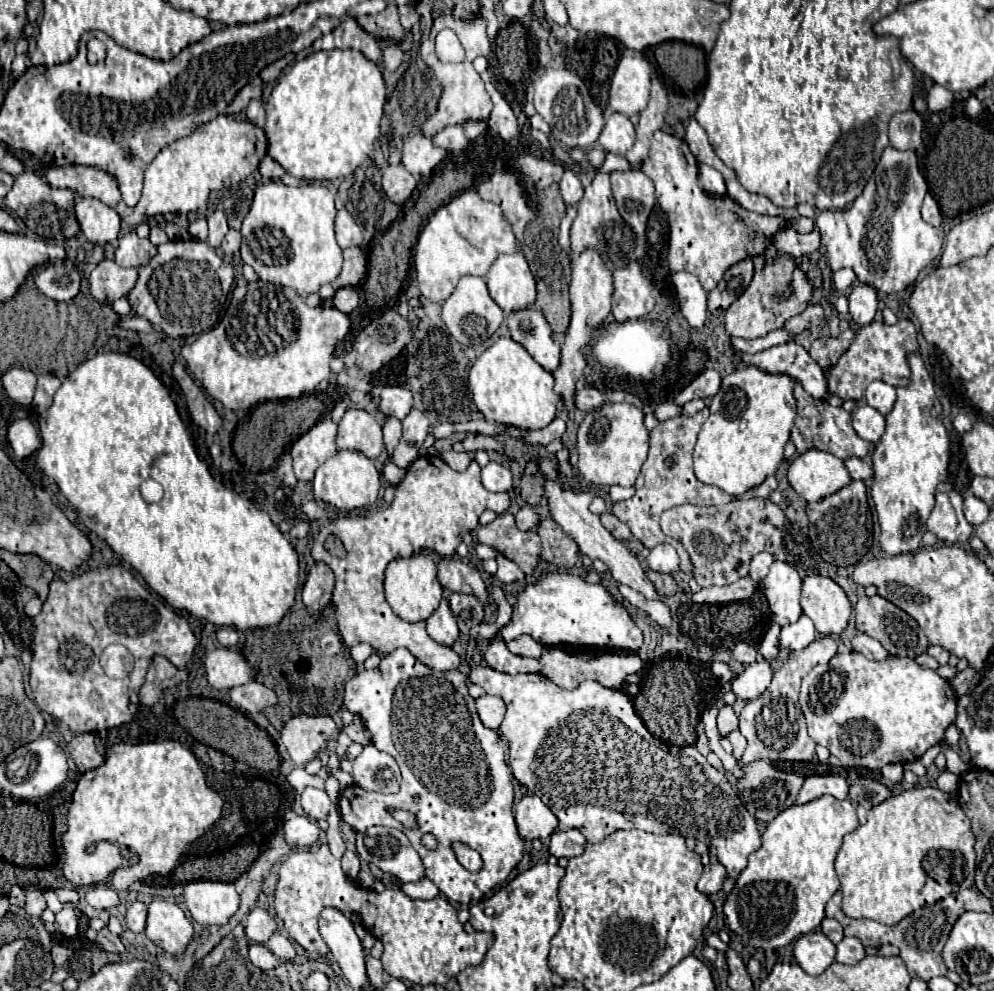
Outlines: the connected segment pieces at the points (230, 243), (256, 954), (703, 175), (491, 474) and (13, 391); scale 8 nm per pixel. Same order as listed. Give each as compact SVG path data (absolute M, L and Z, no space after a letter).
M229 229L227 237L225 237L223 243L221 243L221 251L223 251L225 255L233 255L233 253L239 251L239 247L241 247L241 233L235 231L235 229Z
M251 944L249 946L249 959L253 965L257 965L259 969L267 971L267 969L275 969L279 965L279 961L275 959L275 955L261 944Z
M703 163L699 165L699 183L711 195L725 195L727 193L721 173L709 165L703 165Z
M491 461L481 469L481 481L489 491L509 491L513 487L513 473L501 463Z
M9 369L3 375L3 387L5 393L19 405L31 405L33 401L33 393L35 393L35 385L37 385L37 377L35 373L27 371L27 369Z

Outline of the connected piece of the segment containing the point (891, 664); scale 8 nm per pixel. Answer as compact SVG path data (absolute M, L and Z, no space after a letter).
M845 651L845 653L837 653L825 667L817 665L805 679L803 679L803 685L801 685L801 697L799 697L799 703L801 703L801 711L807 719L807 729L809 729L809 735L815 743L827 747L831 751L831 755L839 757L843 767L867 767L867 769L881 769L883 765L889 765L889 763L907 763L907 761L915 761L919 759L929 747L937 745L943 741L943 733L945 729L955 721L955 711L957 711L957 697L951 689L951 685L941 679L935 671L931 669L923 669L921 665L917 665L913 659L909 657L889 657L885 661L871 661L867 659L865 655L857 653L857 651Z

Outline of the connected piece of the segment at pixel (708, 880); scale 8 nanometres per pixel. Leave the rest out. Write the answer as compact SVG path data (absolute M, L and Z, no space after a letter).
M711 859L711 863L703 869L703 875L697 883L697 889L705 895L715 895L717 891L721 891L725 877L727 877L725 867L717 859Z

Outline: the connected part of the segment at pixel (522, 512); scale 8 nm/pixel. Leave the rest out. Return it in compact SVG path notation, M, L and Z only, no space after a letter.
M525 505L515 515L515 521L517 521L517 527L519 529L530 531L537 528L537 523L539 523L540 518L531 506Z

